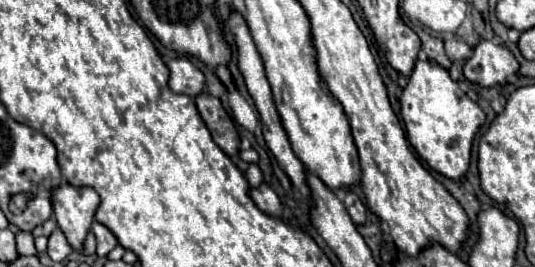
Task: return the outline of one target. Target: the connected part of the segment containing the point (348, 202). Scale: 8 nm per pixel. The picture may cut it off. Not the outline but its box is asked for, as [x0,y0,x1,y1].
[345,192,367,226]

